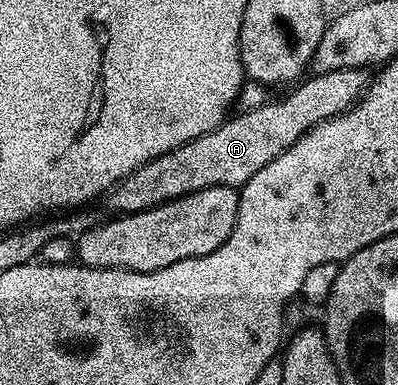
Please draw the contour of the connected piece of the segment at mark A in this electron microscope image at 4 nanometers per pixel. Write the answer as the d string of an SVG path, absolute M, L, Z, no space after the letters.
M358 67L334 69L334 73L321 75L309 74L291 88L293 91L289 95L273 98L272 102L262 105L262 109L233 114L210 133L194 137L194 141L186 141L178 145L178 149L170 149L170 153L162 153L162 157L134 169L134 173L106 192L102 199L103 210L117 216L133 215L202 189L239 189L258 173L258 169L266 169L274 157L286 153L286 149L290 149L290 145L311 127L349 111L364 96L369 82L369 72Z

